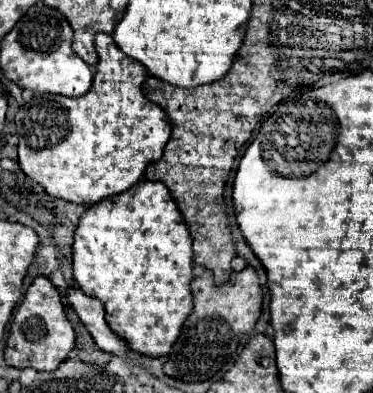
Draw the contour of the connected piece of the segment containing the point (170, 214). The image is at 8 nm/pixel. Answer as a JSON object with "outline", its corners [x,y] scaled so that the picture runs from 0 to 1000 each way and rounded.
{"outline":[[[373,461],[335,491],[287,501],[239,527],[206,573],[196,613],[196,705],[228,751],[282,776],[292,832],[330,858],[357,893],[432,908],[458,898],[485,852],[491,817],[517,791],[517,608],[480,527],[432,461]]]}

